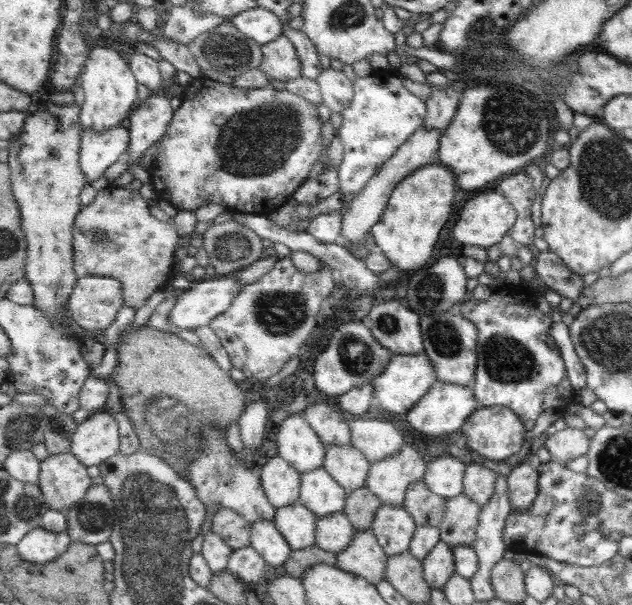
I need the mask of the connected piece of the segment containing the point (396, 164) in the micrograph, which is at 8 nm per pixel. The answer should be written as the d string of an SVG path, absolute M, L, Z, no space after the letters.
M424 127L415 129L409 139L403 141L402 146L395 151L395 155L382 163L379 171L375 172L375 176L363 187L363 191L351 199L348 208L342 215L340 227L340 235L345 238L345 241L349 245L357 247L359 243L363 243L363 238L370 231L371 226L377 223L377 220L381 217L382 209L385 207L386 201L393 191L393 187L401 179L407 177L411 171L418 169L420 165L431 162L431 155L437 152L437 138L439 138L437 131L429 131L429 129L425 129Z

